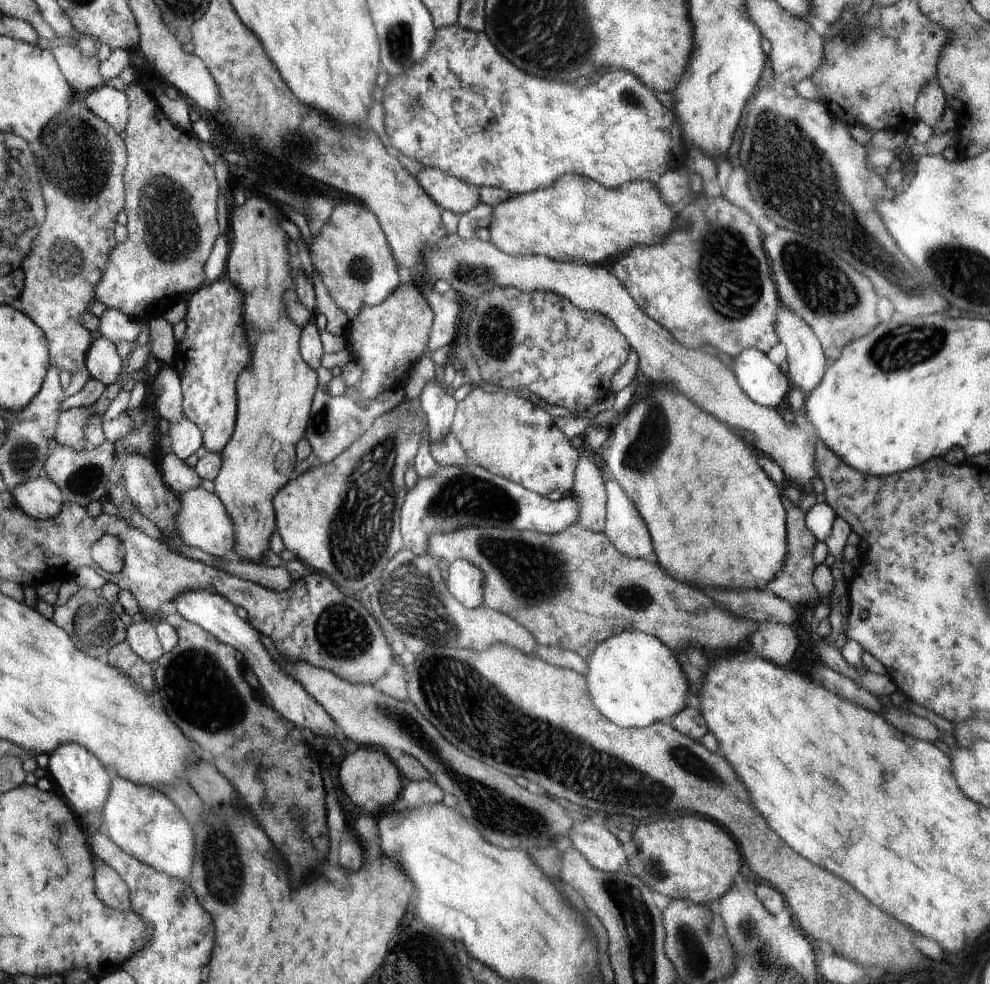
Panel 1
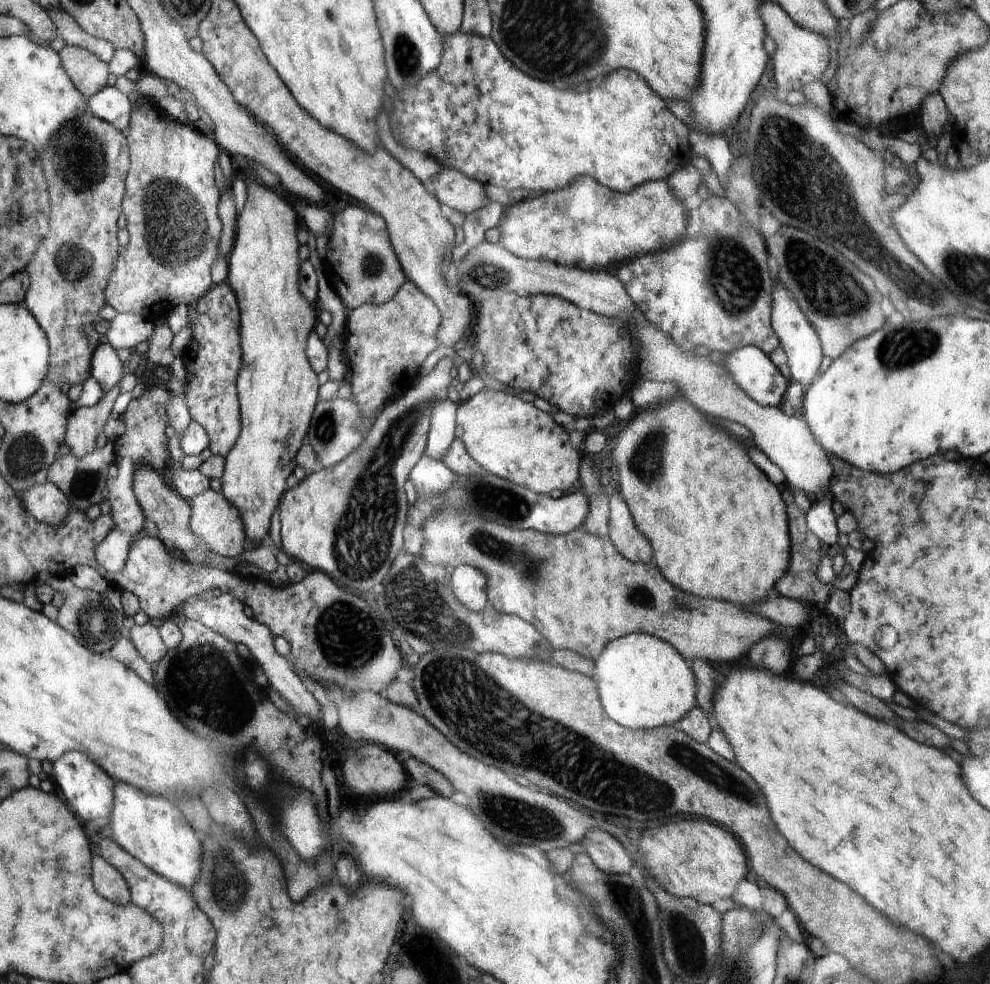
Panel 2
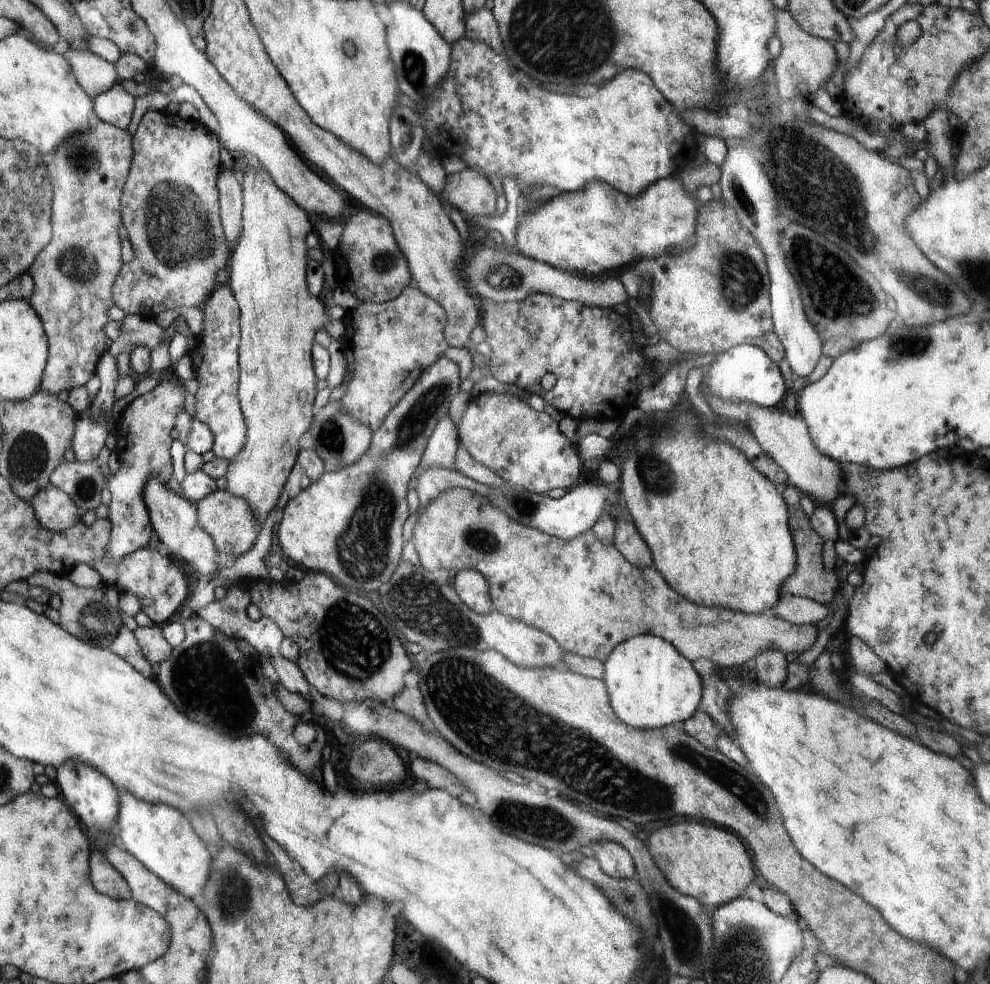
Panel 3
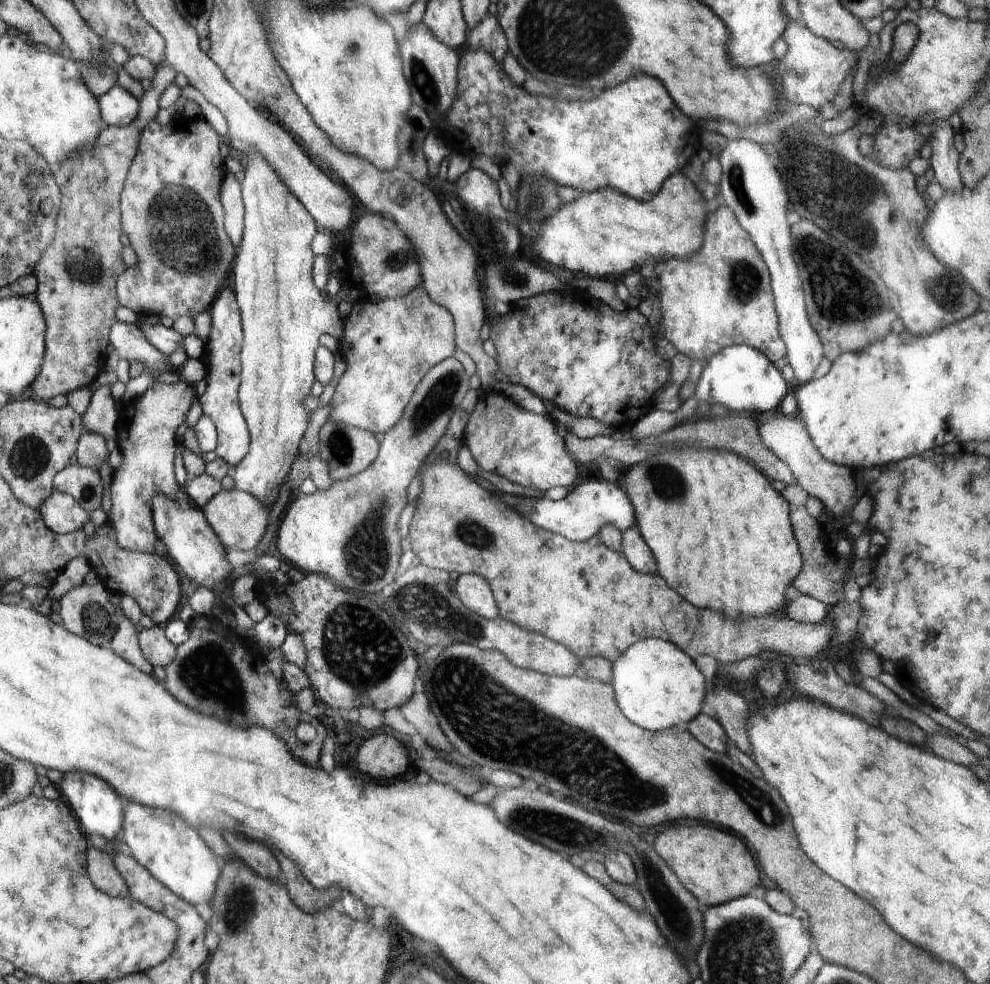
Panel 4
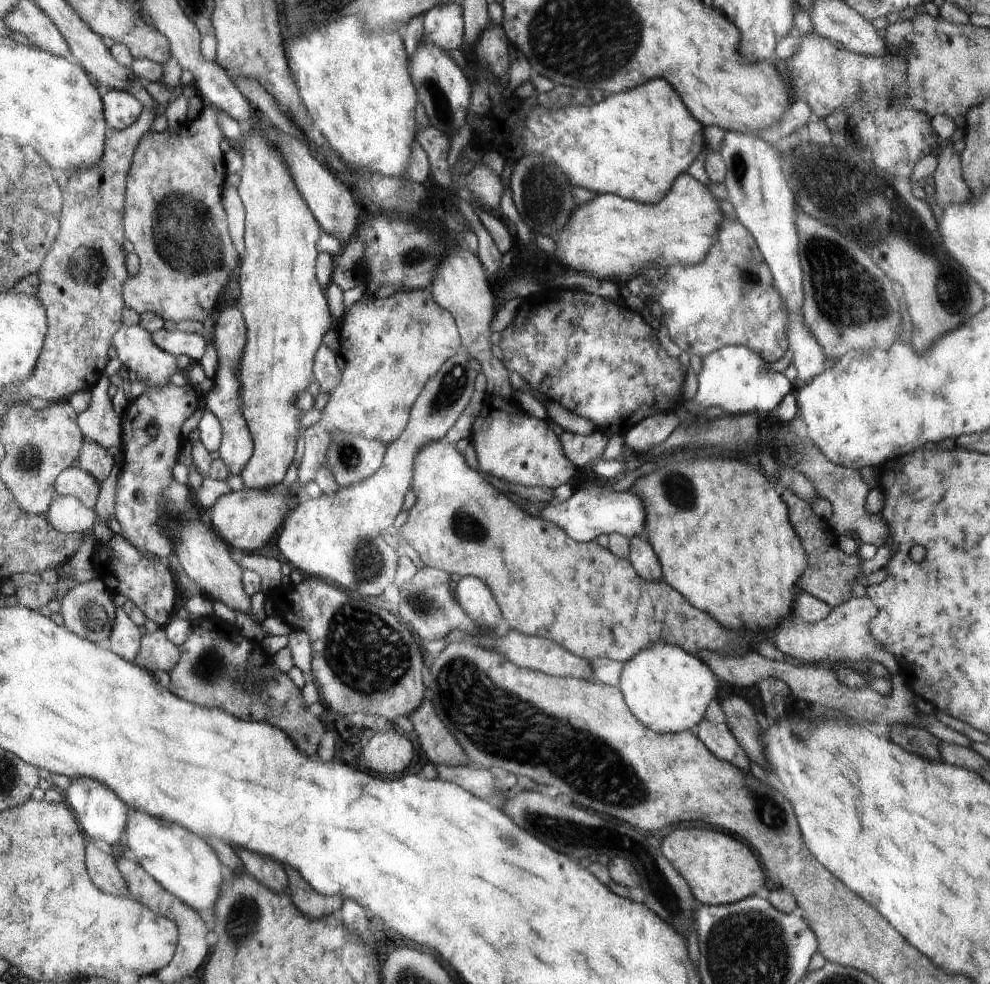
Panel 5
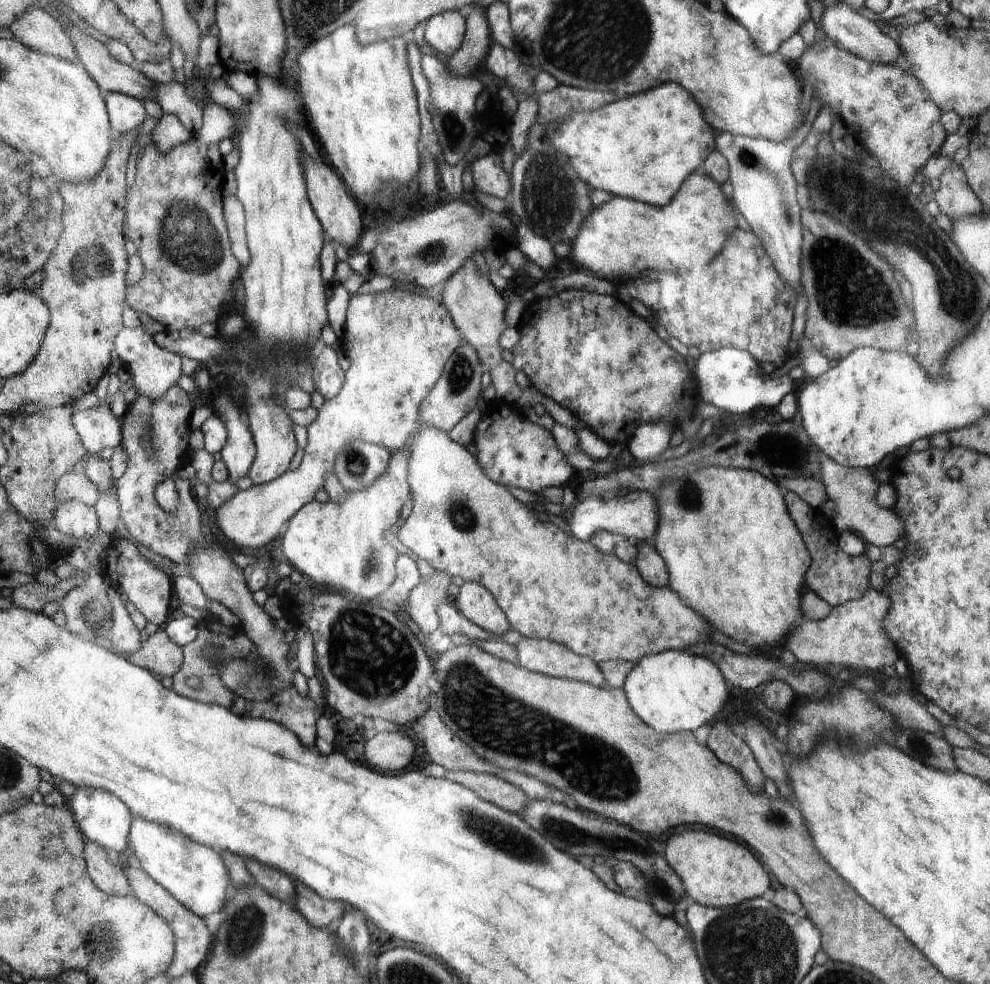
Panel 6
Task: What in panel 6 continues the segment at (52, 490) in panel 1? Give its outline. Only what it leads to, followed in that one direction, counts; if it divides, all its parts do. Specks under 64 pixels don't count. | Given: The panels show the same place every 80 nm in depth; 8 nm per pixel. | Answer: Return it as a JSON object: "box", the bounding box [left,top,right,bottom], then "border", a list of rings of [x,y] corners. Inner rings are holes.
{"box":[51,499,99,538],"border":[[[76,499],[57,503],[51,525],[62,534],[76,538],[89,538],[99,530],[95,508]]]}

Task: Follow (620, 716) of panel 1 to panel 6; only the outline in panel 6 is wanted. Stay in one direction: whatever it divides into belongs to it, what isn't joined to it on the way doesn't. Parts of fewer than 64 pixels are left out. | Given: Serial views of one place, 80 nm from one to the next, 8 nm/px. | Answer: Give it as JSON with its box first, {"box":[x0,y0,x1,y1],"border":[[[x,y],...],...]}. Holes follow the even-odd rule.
{"box":[623,650,729,732],"border":[[[667,650],[639,659],[626,677],[623,689],[627,694],[632,710],[648,726],[652,726],[658,732],[676,732],[676,730],[693,731],[703,724],[716,722],[724,704],[726,704],[726,700],[728,700],[729,688],[726,685],[727,683],[720,667],[710,658],[693,655],[688,650]]]}

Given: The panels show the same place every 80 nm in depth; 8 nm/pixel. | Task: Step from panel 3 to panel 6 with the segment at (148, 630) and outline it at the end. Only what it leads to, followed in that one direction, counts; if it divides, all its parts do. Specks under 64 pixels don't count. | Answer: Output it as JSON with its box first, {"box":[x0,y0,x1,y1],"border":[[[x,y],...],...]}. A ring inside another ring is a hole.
{"box":[127,627,184,678],"border":[[[161,627],[141,647],[127,657],[132,664],[149,669],[158,678],[177,674],[184,662],[184,648],[177,645]]]}

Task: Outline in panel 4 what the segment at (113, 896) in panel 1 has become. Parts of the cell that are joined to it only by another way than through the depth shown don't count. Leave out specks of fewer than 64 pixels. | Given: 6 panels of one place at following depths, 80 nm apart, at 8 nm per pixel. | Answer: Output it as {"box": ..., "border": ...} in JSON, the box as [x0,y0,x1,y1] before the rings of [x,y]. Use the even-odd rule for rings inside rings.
{"box":[90,848,131,898],"border":[[[90,848],[90,880],[94,880],[94,884],[98,884],[102,892],[110,892],[110,896],[131,898],[129,888],[111,856],[94,848]]]}

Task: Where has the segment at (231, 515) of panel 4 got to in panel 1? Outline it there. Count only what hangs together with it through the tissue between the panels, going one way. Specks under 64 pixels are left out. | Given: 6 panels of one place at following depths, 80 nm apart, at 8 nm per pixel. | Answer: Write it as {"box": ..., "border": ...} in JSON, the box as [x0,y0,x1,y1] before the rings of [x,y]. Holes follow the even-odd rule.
{"box":[177,487,235,558],"border":[[[203,487],[187,490],[182,495],[183,511],[177,519],[177,531],[182,544],[200,548],[220,558],[232,556],[235,550],[235,524],[221,498]]]}

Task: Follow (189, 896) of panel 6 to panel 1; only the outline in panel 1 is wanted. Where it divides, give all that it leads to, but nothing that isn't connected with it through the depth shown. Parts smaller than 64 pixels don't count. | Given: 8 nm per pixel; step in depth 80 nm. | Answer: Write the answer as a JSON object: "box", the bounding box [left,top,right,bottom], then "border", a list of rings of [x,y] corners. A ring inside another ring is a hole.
{"box":[101,777,194,882],"border":[[[120,777],[114,778],[109,800],[101,812],[103,831],[121,849],[137,857],[158,872],[186,882],[194,864],[194,834],[181,809],[168,797],[167,791],[152,790],[148,785],[134,784]]]}

